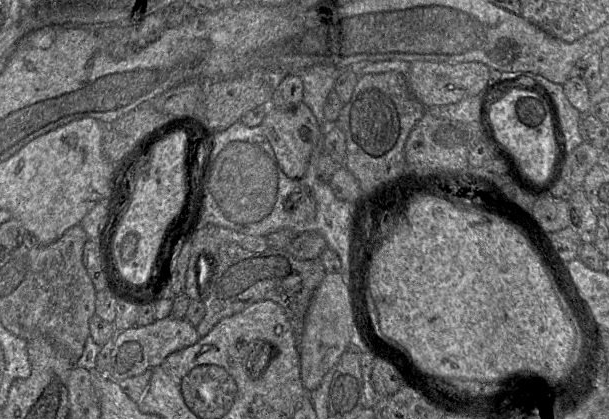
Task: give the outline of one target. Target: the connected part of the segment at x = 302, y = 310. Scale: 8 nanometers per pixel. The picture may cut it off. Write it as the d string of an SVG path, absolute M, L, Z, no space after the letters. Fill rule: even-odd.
M224 241L221 243L221 245L218 249L218 252L216 255L216 260L214 258L214 263L215 263L215 267L213 269L213 272L211 273L211 280L210 280L210 287L208 290L208 296L203 301L204 306L205 306L205 315L204 315L202 321L198 324L198 326L196 326L196 330L198 332L199 337L201 338L201 337L204 337L205 335L207 335L212 330L212 328L218 322L220 322L222 319L242 312L247 307L249 307L251 304L258 302L258 301L262 301L262 300L271 300L271 301L277 303L278 305L280 305L284 309L285 314L286 314L293 330L296 332L296 334L299 338L299 354L300 354L301 333L302 333L302 328L305 323L305 316L306 316L307 310L309 308L309 305L311 303L311 300L313 298L313 295L314 295L316 289L318 288L319 284L321 283L321 281L323 280L323 278L326 275L326 269L324 268L320 258L315 258L315 259L310 259L310 260L302 260L302 259L298 259L298 258L294 257L290 252L287 251L287 249L275 249L275 248L269 248L269 247L263 252L251 252L246 249L243 249L242 247L240 247L238 244L236 244L234 242Z

